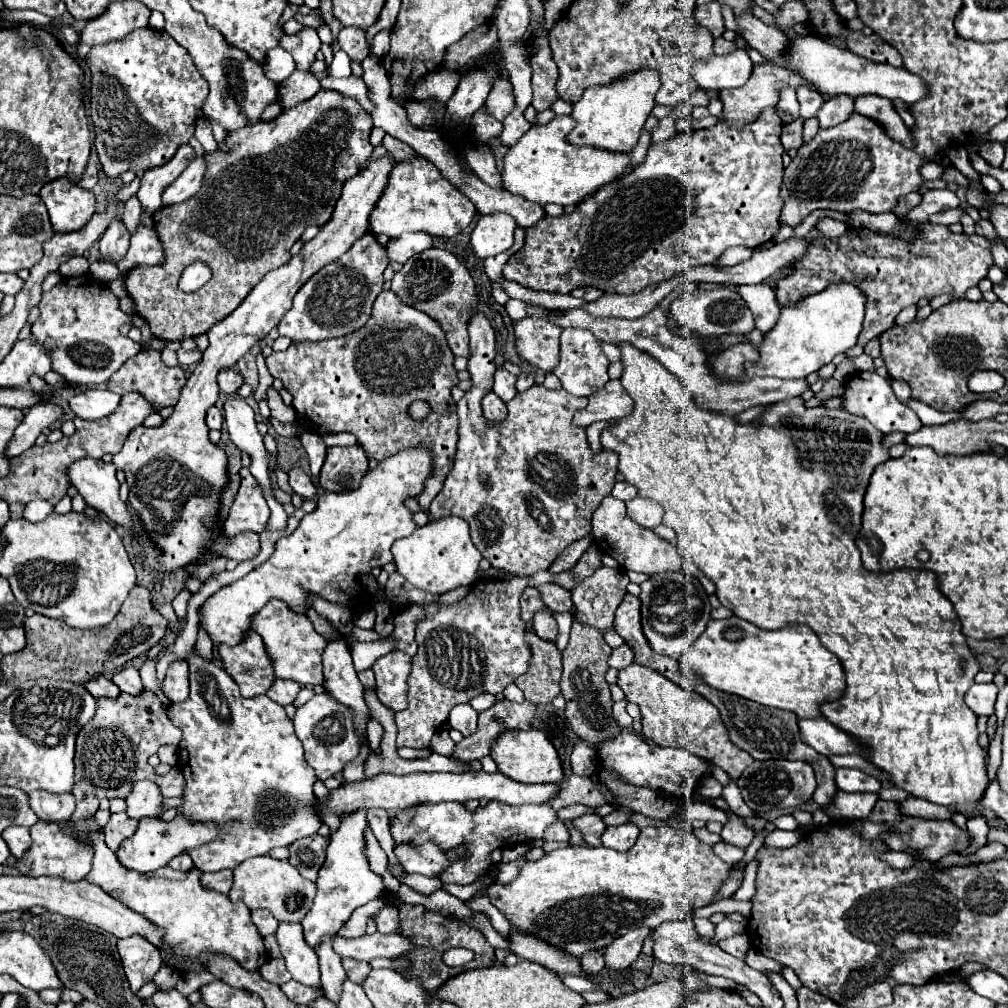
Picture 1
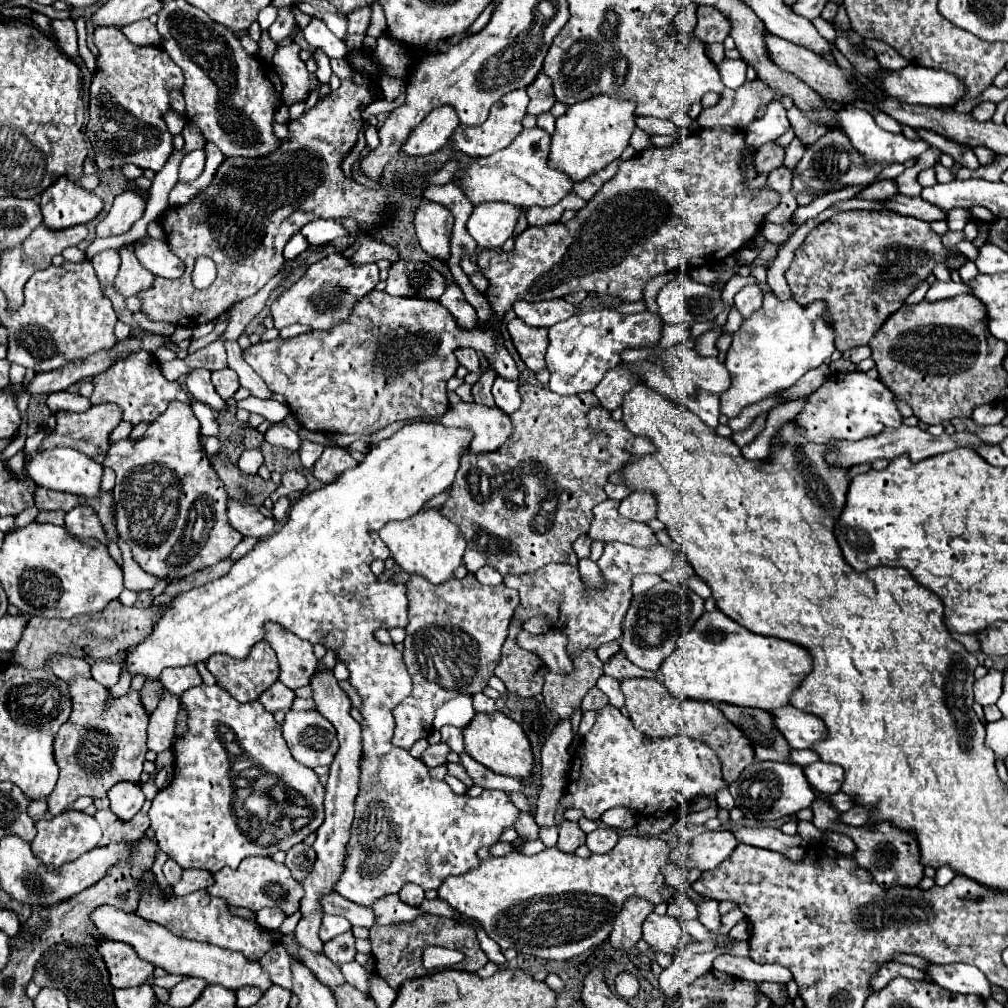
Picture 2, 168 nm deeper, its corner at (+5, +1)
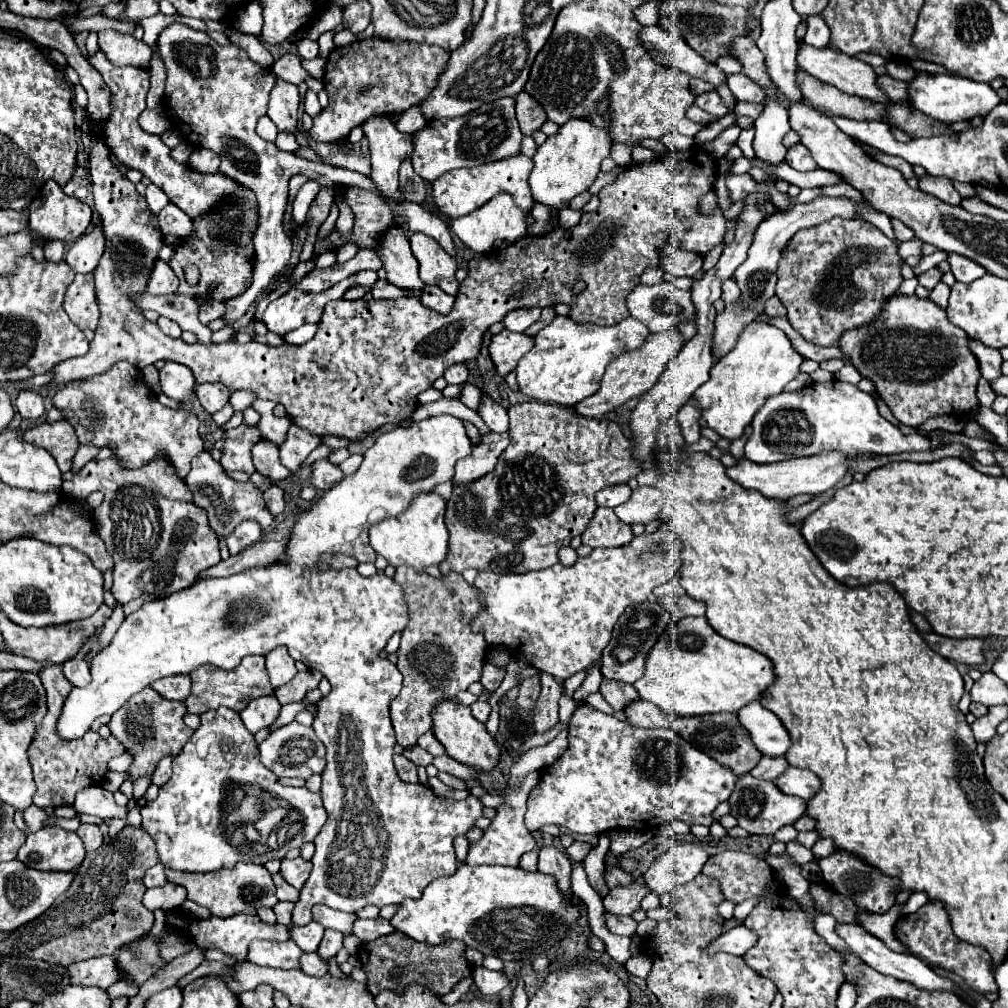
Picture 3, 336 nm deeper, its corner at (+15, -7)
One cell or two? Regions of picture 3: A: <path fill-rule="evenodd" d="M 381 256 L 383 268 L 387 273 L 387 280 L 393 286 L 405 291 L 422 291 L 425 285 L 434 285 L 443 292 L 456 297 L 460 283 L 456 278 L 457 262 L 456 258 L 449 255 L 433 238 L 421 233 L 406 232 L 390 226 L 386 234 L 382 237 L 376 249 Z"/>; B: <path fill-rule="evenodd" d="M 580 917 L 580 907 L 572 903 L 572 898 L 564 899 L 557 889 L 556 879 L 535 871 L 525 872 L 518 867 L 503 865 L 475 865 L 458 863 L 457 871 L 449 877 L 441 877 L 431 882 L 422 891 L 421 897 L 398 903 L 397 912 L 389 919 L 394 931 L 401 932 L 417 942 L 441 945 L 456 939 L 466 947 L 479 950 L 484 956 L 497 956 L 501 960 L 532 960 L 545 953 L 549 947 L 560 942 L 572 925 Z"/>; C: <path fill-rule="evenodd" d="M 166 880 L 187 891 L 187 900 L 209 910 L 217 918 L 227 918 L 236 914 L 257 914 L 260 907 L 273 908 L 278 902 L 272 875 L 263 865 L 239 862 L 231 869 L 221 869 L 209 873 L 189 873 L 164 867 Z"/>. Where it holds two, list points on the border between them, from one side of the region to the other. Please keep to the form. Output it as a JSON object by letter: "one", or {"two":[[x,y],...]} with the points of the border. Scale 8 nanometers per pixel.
{"A":{"two":[[407,232],[410,251],[418,266],[418,276],[426,284]]},"B":"one","C":"one"}

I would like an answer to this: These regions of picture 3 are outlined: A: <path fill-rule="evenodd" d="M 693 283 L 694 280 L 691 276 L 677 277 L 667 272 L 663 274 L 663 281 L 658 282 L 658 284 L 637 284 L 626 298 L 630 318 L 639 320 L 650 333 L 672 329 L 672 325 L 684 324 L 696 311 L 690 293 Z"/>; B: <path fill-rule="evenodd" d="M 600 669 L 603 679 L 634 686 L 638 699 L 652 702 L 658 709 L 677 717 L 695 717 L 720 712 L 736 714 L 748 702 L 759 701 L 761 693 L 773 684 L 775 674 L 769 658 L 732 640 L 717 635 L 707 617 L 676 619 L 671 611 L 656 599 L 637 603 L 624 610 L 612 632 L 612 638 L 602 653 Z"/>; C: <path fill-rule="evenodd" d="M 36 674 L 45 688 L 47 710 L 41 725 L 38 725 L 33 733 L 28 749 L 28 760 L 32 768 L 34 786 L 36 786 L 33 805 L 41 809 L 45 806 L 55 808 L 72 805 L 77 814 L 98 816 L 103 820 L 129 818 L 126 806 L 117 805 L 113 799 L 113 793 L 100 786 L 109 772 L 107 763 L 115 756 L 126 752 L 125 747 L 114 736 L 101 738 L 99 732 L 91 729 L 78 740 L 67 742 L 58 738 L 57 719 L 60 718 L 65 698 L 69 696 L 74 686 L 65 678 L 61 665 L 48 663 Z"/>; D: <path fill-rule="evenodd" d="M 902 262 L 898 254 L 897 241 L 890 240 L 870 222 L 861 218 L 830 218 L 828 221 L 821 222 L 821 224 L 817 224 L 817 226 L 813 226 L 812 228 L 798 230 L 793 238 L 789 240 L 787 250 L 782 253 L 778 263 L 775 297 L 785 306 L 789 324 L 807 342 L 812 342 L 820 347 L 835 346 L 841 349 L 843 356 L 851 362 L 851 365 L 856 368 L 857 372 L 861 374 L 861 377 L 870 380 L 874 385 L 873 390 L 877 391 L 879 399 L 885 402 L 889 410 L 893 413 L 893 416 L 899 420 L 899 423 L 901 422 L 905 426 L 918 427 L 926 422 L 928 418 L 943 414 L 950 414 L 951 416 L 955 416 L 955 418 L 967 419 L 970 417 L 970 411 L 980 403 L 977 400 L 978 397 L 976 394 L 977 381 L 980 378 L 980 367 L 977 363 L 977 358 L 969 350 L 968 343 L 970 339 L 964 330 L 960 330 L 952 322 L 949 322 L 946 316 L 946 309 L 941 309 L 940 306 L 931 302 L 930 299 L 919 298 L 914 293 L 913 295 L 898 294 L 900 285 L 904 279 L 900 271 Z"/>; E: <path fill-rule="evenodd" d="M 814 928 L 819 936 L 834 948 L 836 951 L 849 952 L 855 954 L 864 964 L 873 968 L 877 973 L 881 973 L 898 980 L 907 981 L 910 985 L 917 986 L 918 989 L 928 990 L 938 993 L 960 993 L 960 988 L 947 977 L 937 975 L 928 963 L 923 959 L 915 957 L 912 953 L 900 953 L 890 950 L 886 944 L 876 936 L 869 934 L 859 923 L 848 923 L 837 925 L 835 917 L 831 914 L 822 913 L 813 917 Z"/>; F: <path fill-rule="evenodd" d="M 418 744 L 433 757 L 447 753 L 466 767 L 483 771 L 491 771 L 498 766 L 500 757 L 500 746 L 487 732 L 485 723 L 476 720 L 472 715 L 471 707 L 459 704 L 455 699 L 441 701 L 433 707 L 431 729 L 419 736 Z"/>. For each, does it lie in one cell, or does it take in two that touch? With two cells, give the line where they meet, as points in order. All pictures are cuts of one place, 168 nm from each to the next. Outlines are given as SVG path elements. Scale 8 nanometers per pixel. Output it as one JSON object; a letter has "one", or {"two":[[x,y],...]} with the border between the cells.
{"A":{"two":[[663,281],[668,281],[679,289],[687,289],[689,291]]},"B":{"two":[[676,619],[656,639],[648,651],[647,657],[644,660],[644,672],[633,684]]},"C":{"two":[[99,785],[89,785],[81,789],[75,795],[72,805]]},"D":{"two":[[897,294],[892,295],[883,304],[877,317],[846,330],[839,337],[838,346]]},"E":{"two":[[836,924],[834,931],[853,953]]},"F":{"two":[[429,729],[437,740],[446,752]]}}

